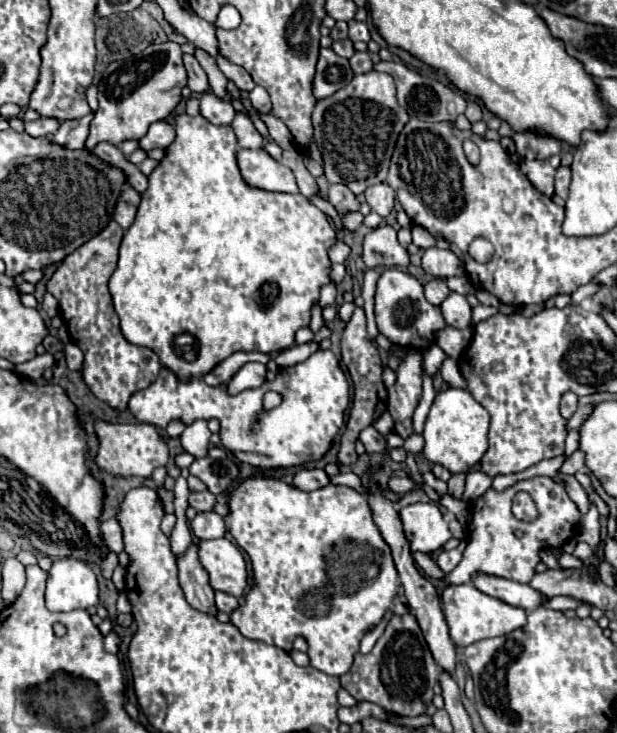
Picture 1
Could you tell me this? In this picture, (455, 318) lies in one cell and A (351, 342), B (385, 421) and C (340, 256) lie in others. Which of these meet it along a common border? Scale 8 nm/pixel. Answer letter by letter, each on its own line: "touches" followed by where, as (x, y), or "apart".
A: apart
B: apart
C: apart

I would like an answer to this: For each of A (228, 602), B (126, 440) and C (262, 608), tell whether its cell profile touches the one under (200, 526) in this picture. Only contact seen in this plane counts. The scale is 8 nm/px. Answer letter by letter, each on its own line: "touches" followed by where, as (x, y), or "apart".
A: apart
B: apart
C: touches (225, 523)

